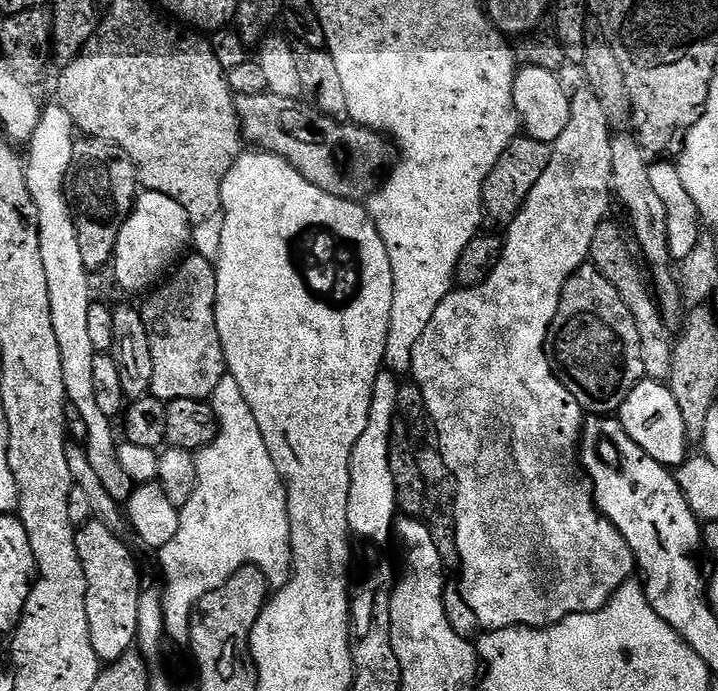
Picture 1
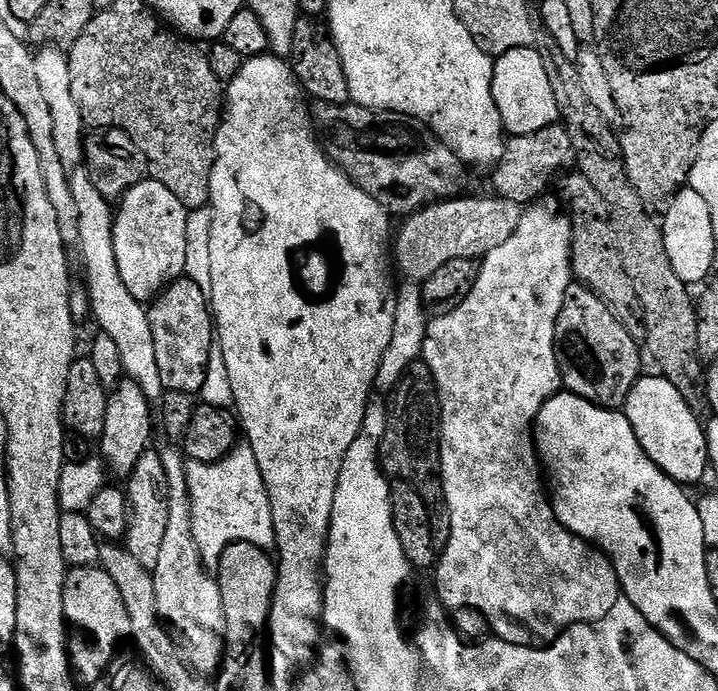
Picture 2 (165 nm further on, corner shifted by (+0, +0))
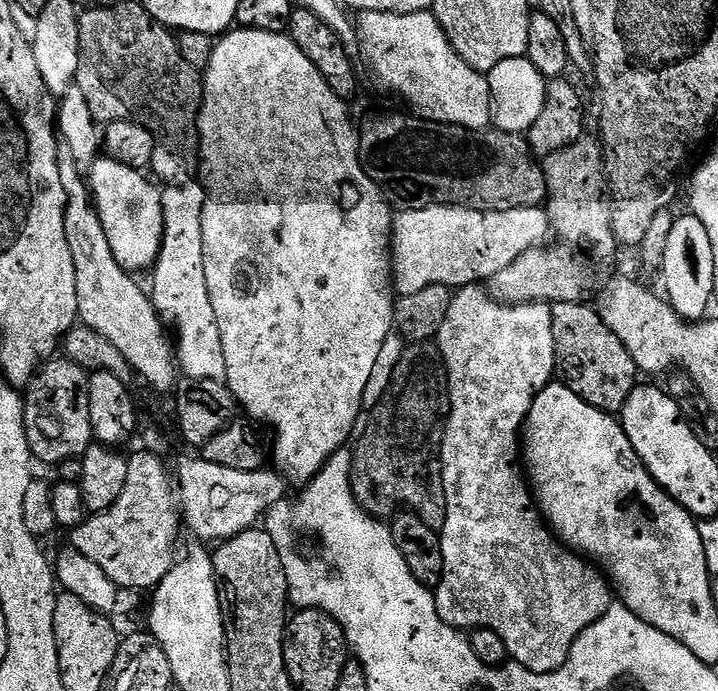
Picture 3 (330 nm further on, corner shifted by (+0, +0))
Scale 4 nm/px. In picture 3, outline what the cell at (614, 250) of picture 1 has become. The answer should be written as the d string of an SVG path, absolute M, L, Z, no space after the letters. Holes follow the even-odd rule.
M585 134L570 142L570 146L543 157L542 167L548 187L548 222L560 241L528 248L526 254L514 258L506 270L487 281L489 296L501 304L579 304L587 301L588 292L597 291L596 280L604 282L609 279L608 271L616 260L618 245L612 221L614 201L608 176L604 173L603 144L595 135Z

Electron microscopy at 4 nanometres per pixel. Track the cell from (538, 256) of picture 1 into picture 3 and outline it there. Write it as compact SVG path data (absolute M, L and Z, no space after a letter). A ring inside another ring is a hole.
M465 286L453 295L450 310L446 310L446 318L442 322L435 343L439 344L440 353L446 362L448 394L452 402L448 414L448 424L444 427L444 441L440 447L440 473L444 479L445 504L448 507L448 513L444 527L440 532L444 573L440 579L440 585L434 589L436 609L440 617L451 628L461 630L489 628L494 630L494 634L498 634L498 638L502 638L502 642L506 642L508 655L515 663L520 664L526 670L534 670L538 674L550 674L561 668L566 662L578 634L582 634L582 630L586 630L591 624L598 622L598 618L602 618L602 614L606 614L606 610L614 603L614 592L610 587L607 575L595 563L589 562L583 555L577 554L554 535L540 509L536 506L534 493L526 479L525 469L522 467L522 429L532 409L534 398L543 388L547 388L549 384L553 383L554 373L558 368L554 330L552 329L552 309L544 302L501 304L499 300L494 300L489 296L487 287Z

